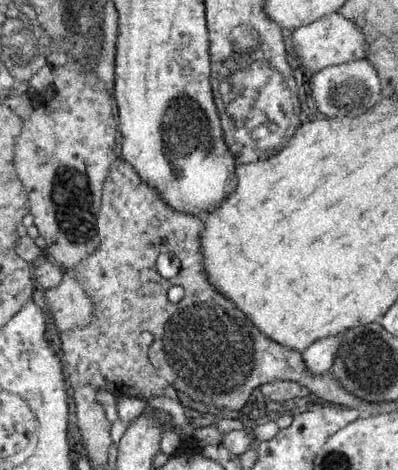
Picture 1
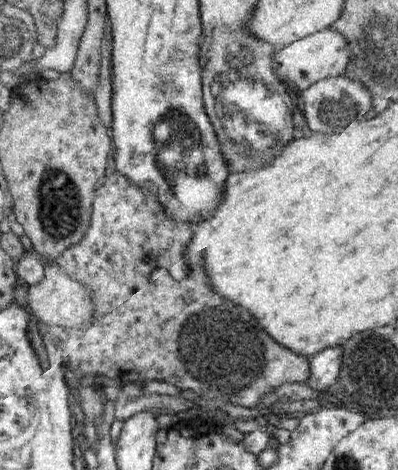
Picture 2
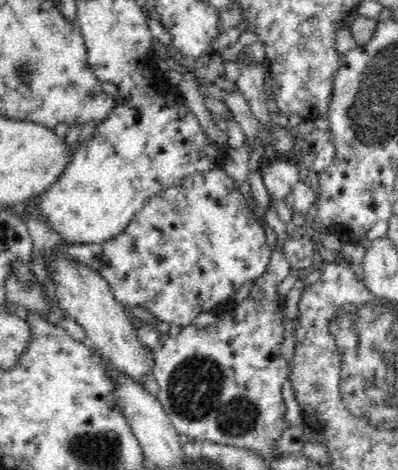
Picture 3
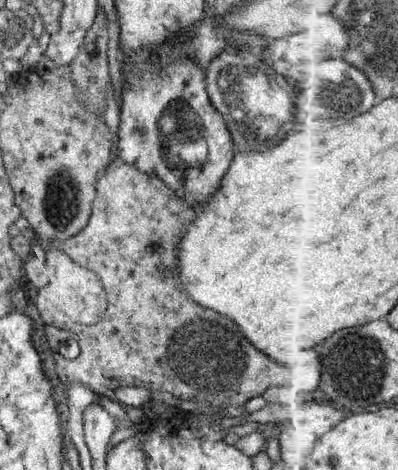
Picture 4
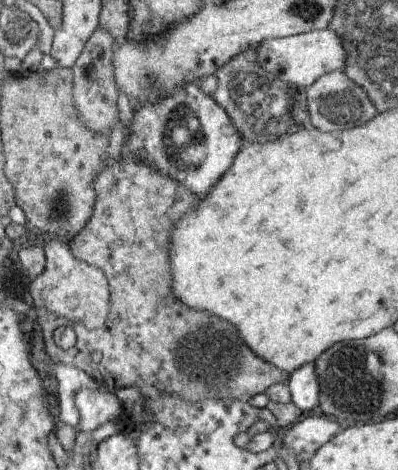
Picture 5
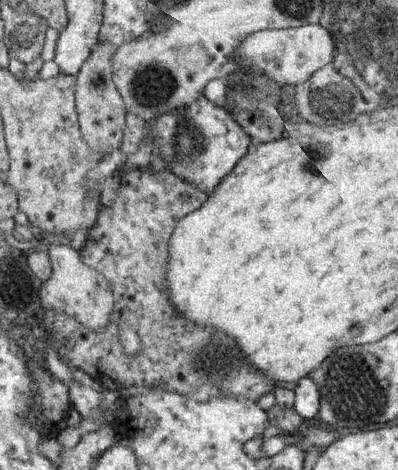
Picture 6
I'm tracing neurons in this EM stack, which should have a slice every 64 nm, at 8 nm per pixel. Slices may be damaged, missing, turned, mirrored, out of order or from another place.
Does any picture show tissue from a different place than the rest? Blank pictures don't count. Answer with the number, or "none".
3

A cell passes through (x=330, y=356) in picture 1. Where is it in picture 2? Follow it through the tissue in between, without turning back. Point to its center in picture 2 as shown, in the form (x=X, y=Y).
(x=327, y=367)

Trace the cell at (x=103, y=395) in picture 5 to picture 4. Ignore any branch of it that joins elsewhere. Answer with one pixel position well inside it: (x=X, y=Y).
(x=99, y=426)

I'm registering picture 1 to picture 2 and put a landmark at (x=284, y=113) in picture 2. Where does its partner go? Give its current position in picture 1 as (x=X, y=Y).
(x=289, y=97)

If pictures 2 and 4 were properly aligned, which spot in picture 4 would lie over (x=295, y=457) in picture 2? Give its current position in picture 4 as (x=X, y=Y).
(x=284, y=463)

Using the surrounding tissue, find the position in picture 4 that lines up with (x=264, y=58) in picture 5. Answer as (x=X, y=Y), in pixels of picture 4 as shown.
(x=260, y=57)

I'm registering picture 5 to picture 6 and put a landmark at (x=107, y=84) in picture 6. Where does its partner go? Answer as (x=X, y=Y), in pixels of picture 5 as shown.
(x=102, y=78)

